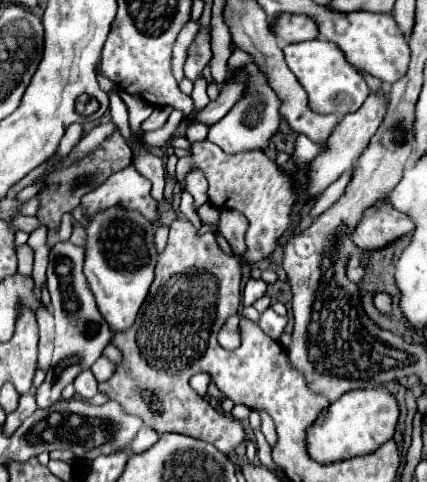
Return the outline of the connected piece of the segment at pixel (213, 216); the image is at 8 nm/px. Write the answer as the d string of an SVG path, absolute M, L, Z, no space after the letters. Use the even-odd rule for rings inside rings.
M203 204L201 206L201 212L197 212L199 214L199 218L201 218L201 222L203 224L217 224L217 218L219 218L219 210L215 208L215 206L211 206L211 204Z

